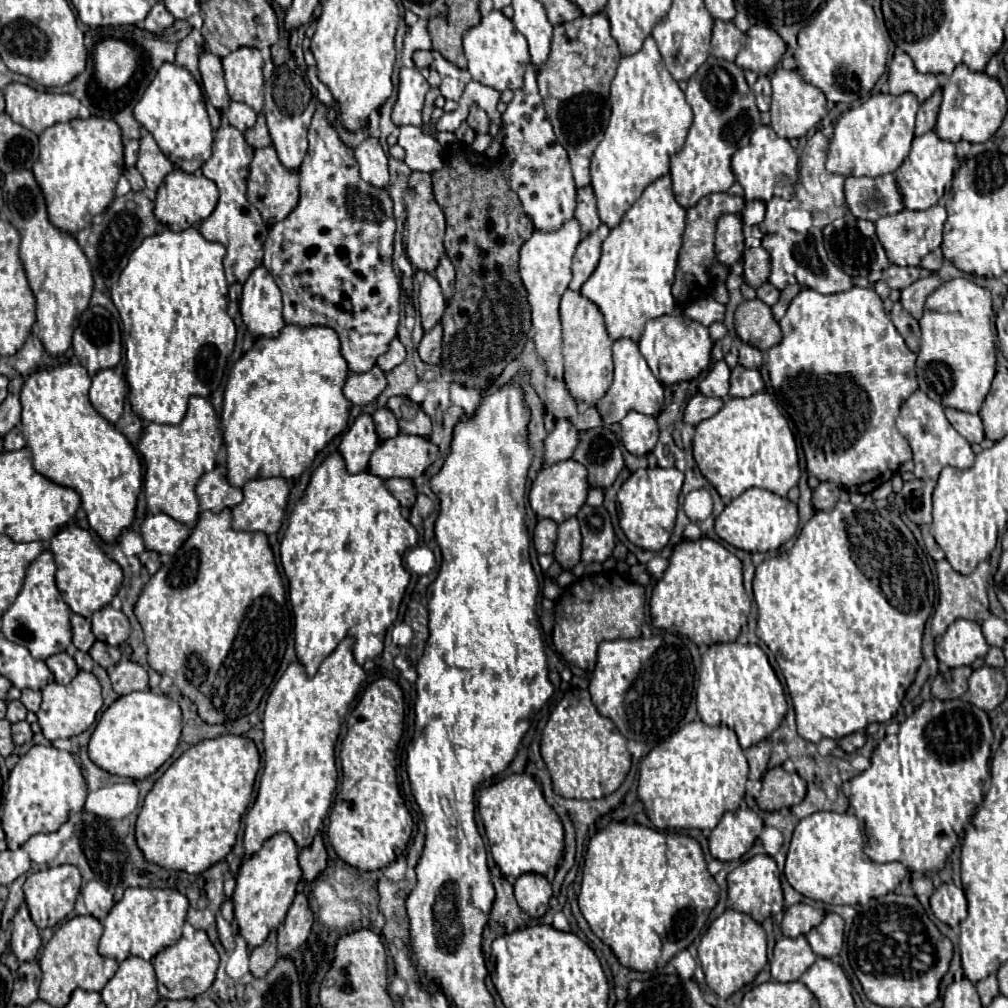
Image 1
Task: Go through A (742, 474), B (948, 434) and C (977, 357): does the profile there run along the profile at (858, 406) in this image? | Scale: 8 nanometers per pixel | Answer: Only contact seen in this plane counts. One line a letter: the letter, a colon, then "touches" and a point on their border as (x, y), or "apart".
A: touches (778, 405)
B: touches (903, 434)
C: touches (915, 372)

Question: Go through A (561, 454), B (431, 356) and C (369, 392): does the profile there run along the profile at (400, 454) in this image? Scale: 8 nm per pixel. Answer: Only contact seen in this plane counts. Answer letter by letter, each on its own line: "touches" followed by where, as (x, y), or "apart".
A: apart
B: apart
C: apart

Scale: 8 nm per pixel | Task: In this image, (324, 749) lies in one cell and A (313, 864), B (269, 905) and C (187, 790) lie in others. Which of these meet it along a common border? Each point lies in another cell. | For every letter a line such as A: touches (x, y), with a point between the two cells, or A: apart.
A: touches (312, 842)
B: touches (272, 836)
C: touches (247, 809)

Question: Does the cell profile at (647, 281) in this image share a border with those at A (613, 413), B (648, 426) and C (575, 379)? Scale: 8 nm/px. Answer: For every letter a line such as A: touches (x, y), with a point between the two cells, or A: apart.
A: touches (625, 338)
B: apart
C: touches (601, 314)

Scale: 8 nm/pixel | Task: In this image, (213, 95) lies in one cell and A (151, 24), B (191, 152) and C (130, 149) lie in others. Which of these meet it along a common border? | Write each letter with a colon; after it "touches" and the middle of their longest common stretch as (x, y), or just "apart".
A: apart
B: touches (203, 91)
C: apart

